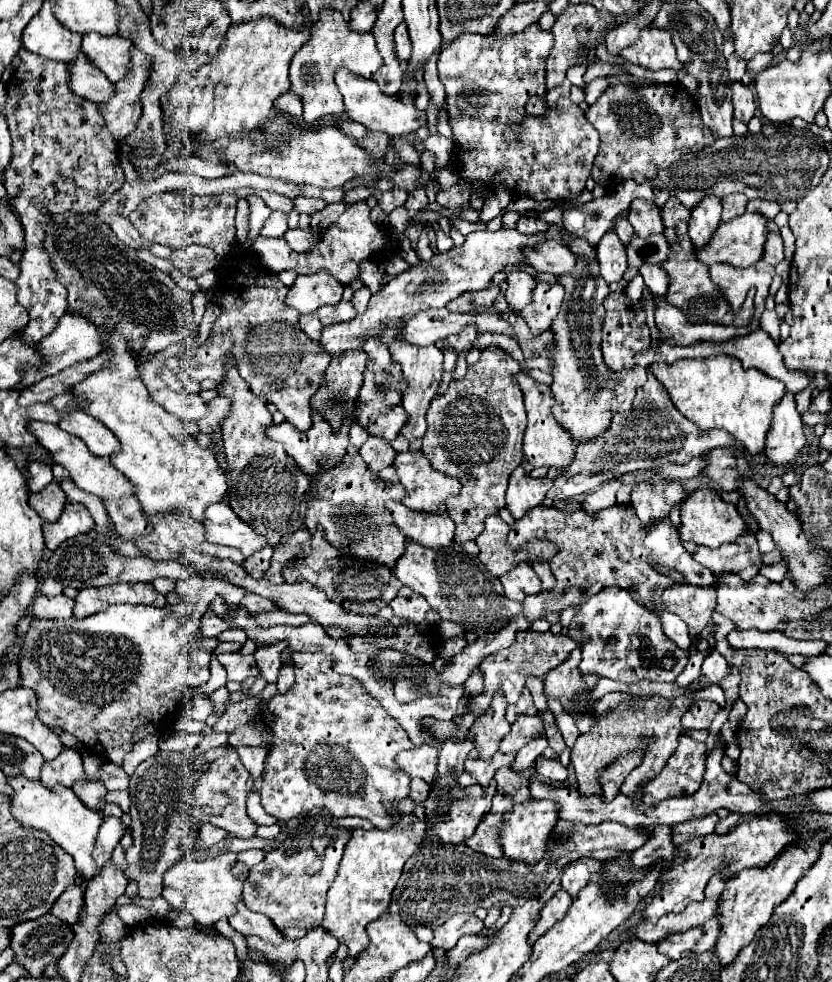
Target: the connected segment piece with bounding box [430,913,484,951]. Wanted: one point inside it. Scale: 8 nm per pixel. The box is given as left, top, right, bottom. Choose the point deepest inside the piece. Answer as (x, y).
(445, 936)

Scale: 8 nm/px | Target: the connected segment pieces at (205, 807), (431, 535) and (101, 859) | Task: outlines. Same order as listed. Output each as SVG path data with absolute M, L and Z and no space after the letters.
M226 747L226 751L210 765L208 773L202 775L200 783L196 785L196 791L192 791L195 806L188 817L232 831L236 837L242 839L252 837L256 833L256 823L246 813L246 779L248 779L248 771L242 765L236 747Z
M388 501L386 507L406 539L430 549L448 549L454 545L454 523L446 513L424 515L396 501Z
M118 817L102 819L102 825L100 825L100 831L96 837L96 845L94 845L94 855L92 855L98 863L98 867L102 867L110 859L114 847L120 843L120 839L124 837L126 831L128 831L128 827L122 823L122 819L118 819Z

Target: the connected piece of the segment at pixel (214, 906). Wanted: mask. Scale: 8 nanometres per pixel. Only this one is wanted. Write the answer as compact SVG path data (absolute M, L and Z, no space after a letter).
M224 853L206 861L182 859L164 873L164 885L180 889L186 895L186 909L202 925L216 925L220 919L228 919L236 913L236 903L242 901L242 887L248 877L248 867L238 861L236 853Z

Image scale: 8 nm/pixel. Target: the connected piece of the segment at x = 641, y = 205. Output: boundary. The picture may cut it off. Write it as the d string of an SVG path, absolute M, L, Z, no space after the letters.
M640 199L632 201L628 209L628 221L632 223L636 235L642 239L656 235L656 233L664 233L664 221L662 221L660 207L652 201L640 201Z

